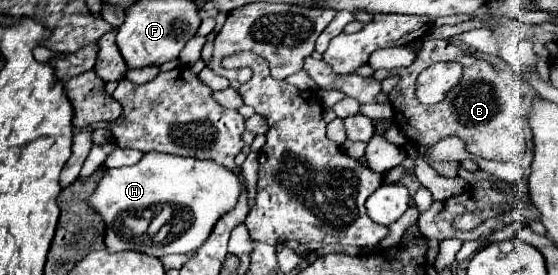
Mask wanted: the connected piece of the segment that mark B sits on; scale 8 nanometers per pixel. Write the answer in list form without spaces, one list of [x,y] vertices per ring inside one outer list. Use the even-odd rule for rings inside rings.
[[[426,38],[424,46],[418,50],[416,64],[412,64],[410,68],[394,70],[392,74],[388,70],[378,70],[374,74],[374,78],[378,78],[380,82],[390,76],[400,78],[400,82],[396,84],[393,92],[388,95],[396,126],[400,126],[406,132],[408,140],[412,144],[416,144],[418,148],[422,148],[422,146],[430,148],[446,136],[458,136],[466,142],[466,150],[470,154],[480,156],[484,160],[512,160],[526,150],[524,126],[520,128],[520,122],[512,122],[510,114],[502,114],[506,108],[506,106],[502,106],[502,92],[504,92],[506,84],[500,78],[498,70],[492,64],[488,64],[486,60],[478,60],[478,58],[462,52],[454,42]],[[441,60],[460,62],[464,68],[462,80],[456,88],[452,88],[446,94],[446,98],[442,102],[432,104],[432,106],[422,106],[414,98],[417,77],[424,69],[434,63],[441,62]]]

